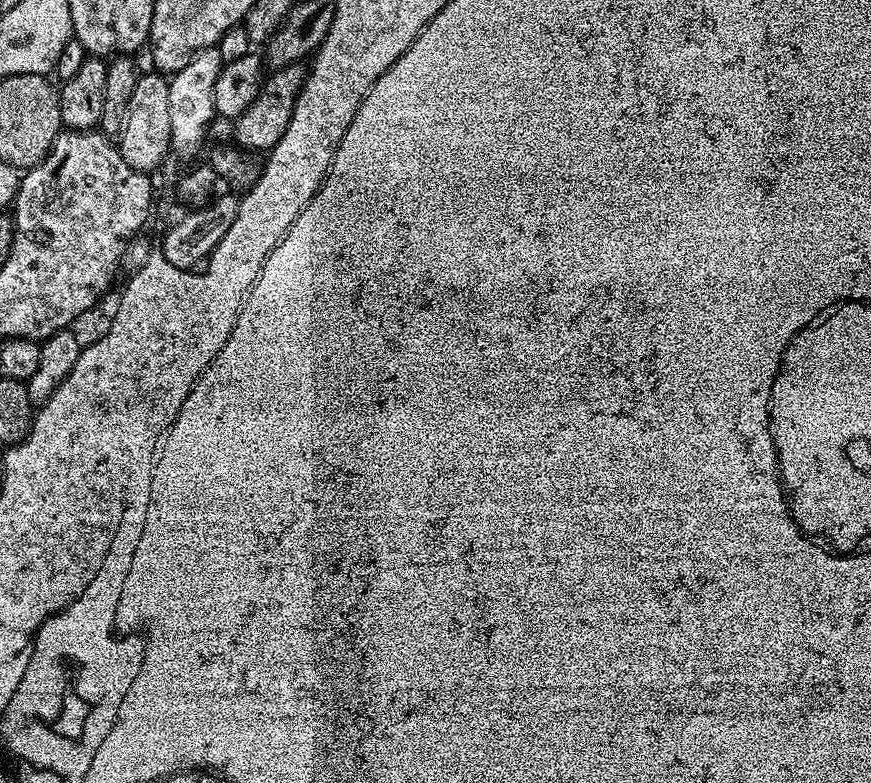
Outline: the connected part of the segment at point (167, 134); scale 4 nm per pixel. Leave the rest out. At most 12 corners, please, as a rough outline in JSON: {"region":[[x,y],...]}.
{"region":[[135,79],[118,147],[150,174],[171,149],[169,81]]}

